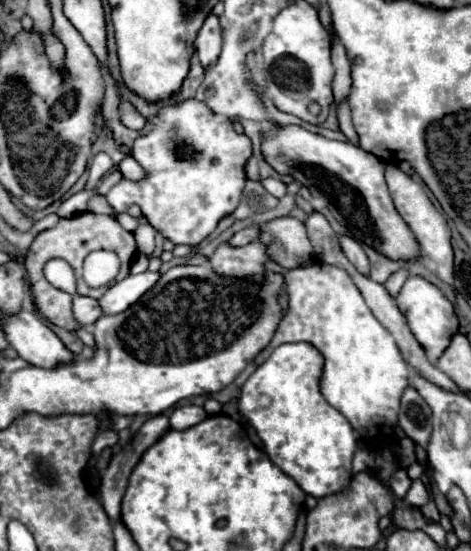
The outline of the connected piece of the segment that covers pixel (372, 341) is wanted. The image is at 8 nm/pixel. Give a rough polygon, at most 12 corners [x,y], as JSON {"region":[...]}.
{"region":[[285,273],[271,345],[323,355],[321,393],[359,435],[395,427],[409,365],[349,273]]}

